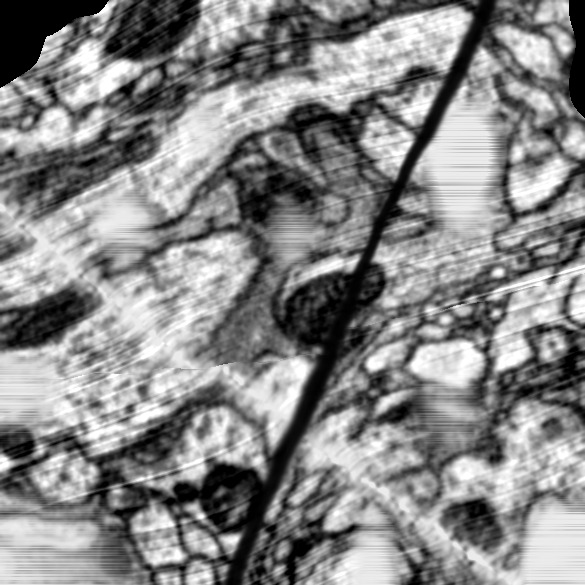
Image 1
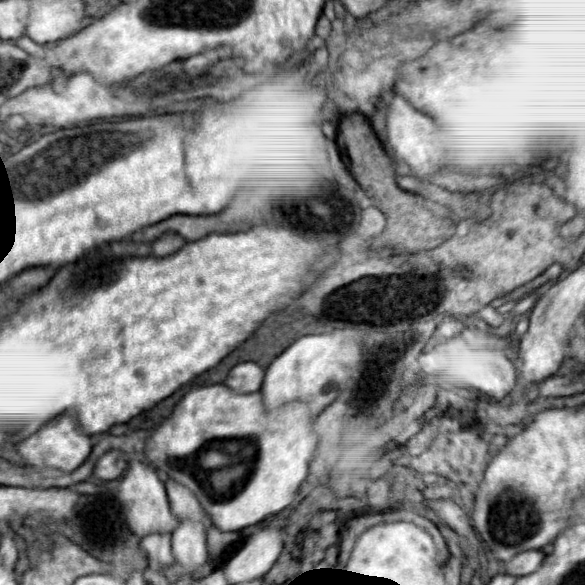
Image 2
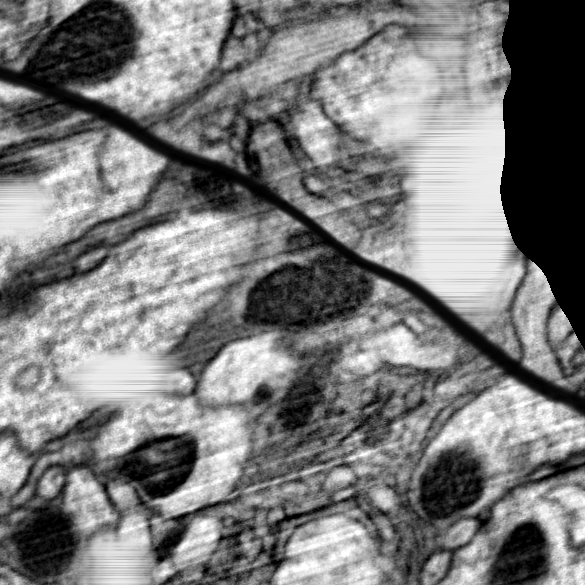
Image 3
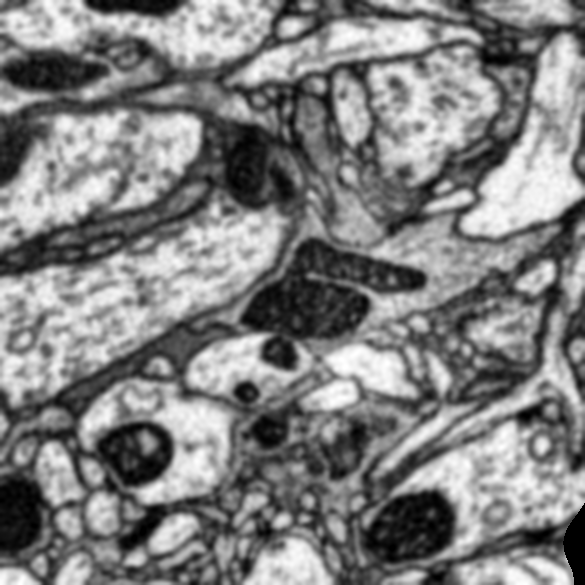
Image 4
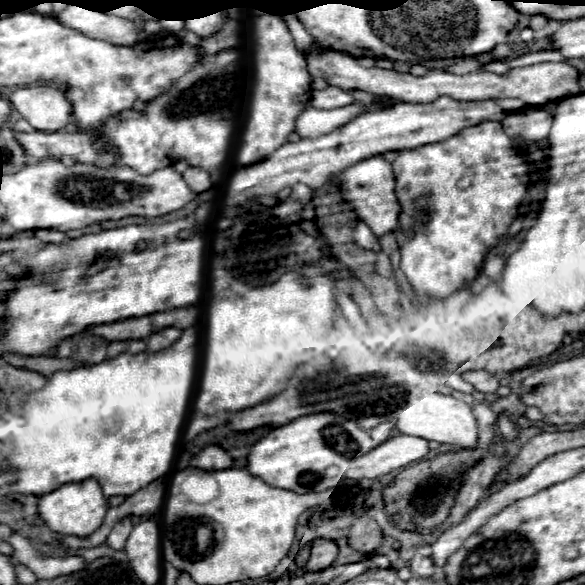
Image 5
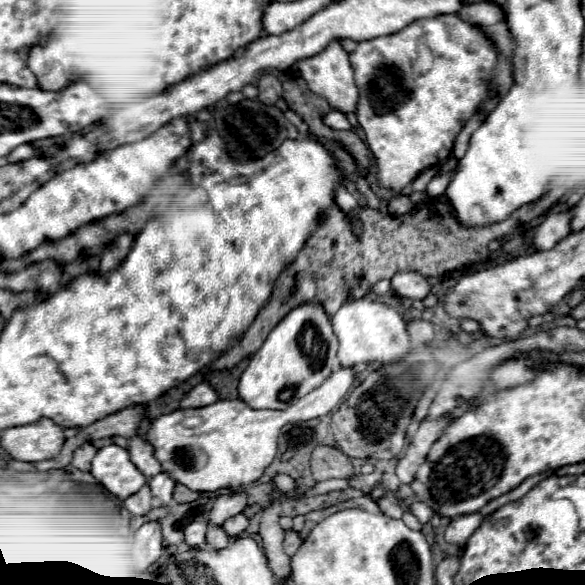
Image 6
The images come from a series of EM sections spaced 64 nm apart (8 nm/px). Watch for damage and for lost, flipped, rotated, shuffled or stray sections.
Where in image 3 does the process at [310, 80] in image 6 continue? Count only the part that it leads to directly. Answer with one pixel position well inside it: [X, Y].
[319, 136]

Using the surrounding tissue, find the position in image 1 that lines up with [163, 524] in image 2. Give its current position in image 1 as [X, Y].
[176, 555]

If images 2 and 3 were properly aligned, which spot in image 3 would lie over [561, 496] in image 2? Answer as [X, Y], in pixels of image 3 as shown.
[501, 461]

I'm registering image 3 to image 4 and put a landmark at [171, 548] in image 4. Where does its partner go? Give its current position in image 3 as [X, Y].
[198, 552]

